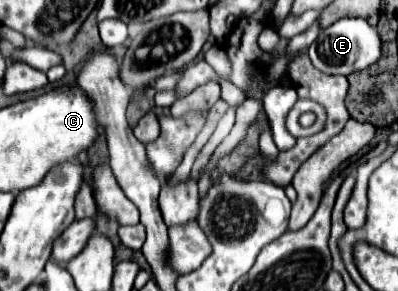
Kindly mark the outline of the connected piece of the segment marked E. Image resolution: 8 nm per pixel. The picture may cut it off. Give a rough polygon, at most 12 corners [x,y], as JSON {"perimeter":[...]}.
{"perimeter":[[362,18],[318,34],[308,56],[348,76],[382,58],[382,36]]}

